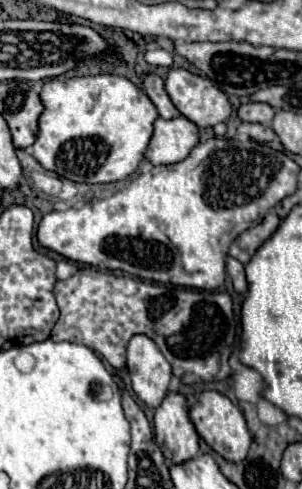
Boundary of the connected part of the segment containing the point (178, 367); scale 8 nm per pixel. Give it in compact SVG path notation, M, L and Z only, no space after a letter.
M79 268L71 278L57 280L55 298L61 316L49 338L83 344L117 370L125 366L125 348L131 336L145 334L159 346L173 374L185 384L225 380L233 374L229 358L235 348L239 324L227 292L165 286L115 276L97 268Z

